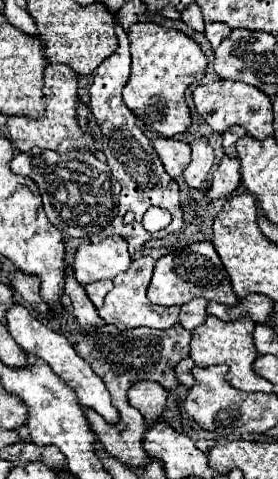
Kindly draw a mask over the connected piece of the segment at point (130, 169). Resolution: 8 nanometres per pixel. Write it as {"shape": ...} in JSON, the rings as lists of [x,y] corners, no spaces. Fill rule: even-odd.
{"shape":[[[115,16],[115,36],[117,36],[117,42],[119,42],[117,50],[103,64],[99,64],[99,68],[95,70],[89,94],[91,94],[91,112],[97,120],[97,124],[101,126],[101,136],[103,136],[101,142],[103,142],[103,152],[105,152],[105,158],[107,158],[107,166],[111,168],[111,174],[115,176],[115,180],[121,184],[119,216],[113,220],[113,224],[109,228],[101,230],[99,234],[91,234],[89,240],[91,242],[101,242],[107,236],[121,236],[129,244],[129,254],[135,254],[135,252],[141,250],[141,246],[147,240],[165,238],[167,234],[171,234],[175,230],[181,230],[181,226],[183,226],[183,208],[181,208],[181,200],[179,200],[177,182],[165,172],[165,168],[163,168],[159,156],[155,154],[149,138],[143,134],[143,130],[139,126],[139,118],[123,102],[121,90],[123,90],[123,86],[129,78],[131,58],[129,58],[129,40],[127,40],[127,34],[125,34],[123,26],[119,24],[119,16]],[[149,206],[161,206],[161,208],[169,210],[171,216],[173,216],[171,226],[161,230],[161,232],[155,232],[155,234],[147,232],[141,224],[141,218],[143,218],[143,214]],[[127,212],[135,214],[133,224],[123,222],[123,216]]]}

